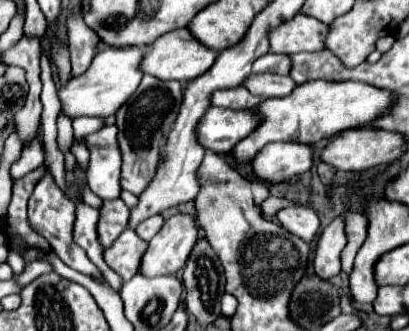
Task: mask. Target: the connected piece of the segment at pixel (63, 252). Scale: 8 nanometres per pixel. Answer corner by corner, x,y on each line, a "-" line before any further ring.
46,173
46,175
36,183
34,193
32,193
30,201
28,201
28,221
30,221
32,229
34,229
36,233
40,233
44,239
48,239
48,243
50,243
52,249
54,249
54,253
56,253
68,267
72,267
72,269
76,269
76,271
80,271
80,273
84,273
84,275
90,275
90,277
94,277
94,279
104,281
100,269
98,269
98,267
86,257
86,253
74,243
74,237
72,237
72,233
74,233
74,219
76,219
74,213
76,213
74,203
58,189
58,185
54,183
52,175

